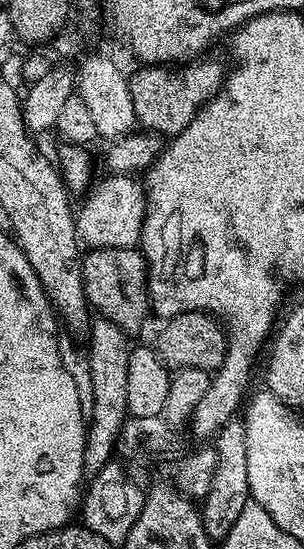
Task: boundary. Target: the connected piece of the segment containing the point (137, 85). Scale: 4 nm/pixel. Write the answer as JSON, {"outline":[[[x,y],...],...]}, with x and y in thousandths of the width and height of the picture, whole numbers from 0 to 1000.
{"outline":[[[681,107],[615,118],[474,118],[457,124],[464,129],[431,131],[428,184],[441,184],[447,222],[470,237],[530,250],[592,246],[648,202],[717,171],[743,142],[743,122]]]}

